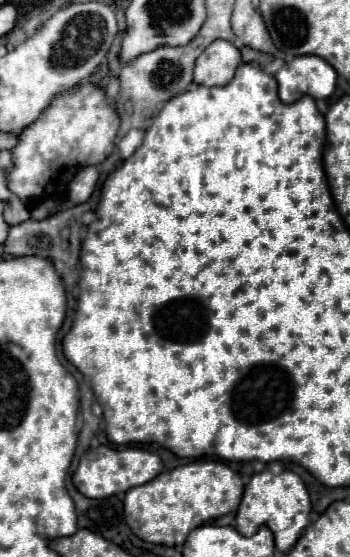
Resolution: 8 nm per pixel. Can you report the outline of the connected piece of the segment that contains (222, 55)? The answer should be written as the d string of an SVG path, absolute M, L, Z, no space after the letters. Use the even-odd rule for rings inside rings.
M218 39L196 59L194 83L206 87L228 85L240 61L240 51L230 41Z

